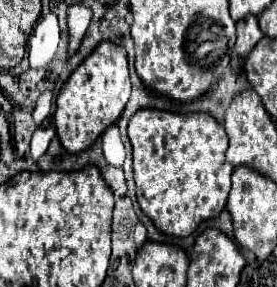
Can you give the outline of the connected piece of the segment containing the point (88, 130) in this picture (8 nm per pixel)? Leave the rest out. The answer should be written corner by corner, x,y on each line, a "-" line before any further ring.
111,41
99,43
99,47
71,73
67,83
57,95
57,111
53,123
61,145
69,153
81,153
89,149
103,131
113,125
123,113
131,95
131,81
127,71
127,53
125,47

